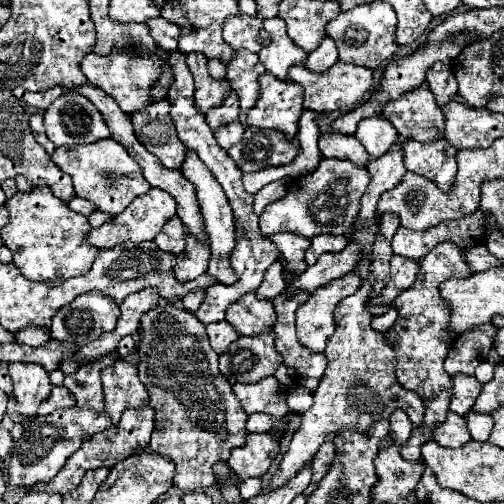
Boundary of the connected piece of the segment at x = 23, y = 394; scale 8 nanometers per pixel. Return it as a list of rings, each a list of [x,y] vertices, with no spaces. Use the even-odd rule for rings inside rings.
[[[8,364],[10,378],[14,382],[16,412],[22,416],[36,416],[38,404],[50,396],[50,374],[38,364]]]

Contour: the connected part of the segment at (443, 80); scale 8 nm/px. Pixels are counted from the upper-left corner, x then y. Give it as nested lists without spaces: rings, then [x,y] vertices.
[[[436,62],[434,66],[428,68],[426,72],[426,82],[430,86],[430,90],[436,96],[436,104],[444,106],[448,104],[456,94],[458,94],[458,84],[456,84],[456,76],[452,74],[450,66]]]

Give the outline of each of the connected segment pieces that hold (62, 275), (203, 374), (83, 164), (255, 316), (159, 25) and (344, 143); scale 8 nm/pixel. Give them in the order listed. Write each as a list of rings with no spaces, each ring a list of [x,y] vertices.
[[[32,188],[30,192],[16,192],[6,200],[10,212],[10,224],[2,228],[2,240],[14,254],[14,266],[28,280],[48,280],[60,284],[70,276],[86,274],[96,258],[98,248],[86,242],[90,224],[86,216],[72,212],[62,200],[58,200],[50,188]]]
[[[160,300],[156,308],[148,310],[140,318],[140,342],[138,342],[138,374],[146,390],[150,392],[150,406],[156,410],[158,428],[152,432],[148,448],[156,454],[170,458],[176,464],[174,486],[192,492],[204,486],[212,486],[214,474],[212,464],[218,460],[228,460],[230,450],[246,444],[246,414],[232,392],[232,386],[218,370],[218,354],[210,348],[206,326],[182,306],[168,300]]]
[[[104,138],[94,144],[80,144],[74,148],[60,146],[52,154],[52,160],[62,172],[74,178],[74,190],[80,198],[94,202],[98,210],[110,216],[118,216],[122,210],[126,210],[126,206],[134,202],[134,198],[144,196],[152,188],[142,176],[142,168],[134,162],[126,148],[122,148],[122,144],[112,138]]]
[[[248,292],[238,300],[238,304],[232,304],[226,312],[226,320],[240,332],[240,334],[260,334],[264,330],[270,330],[276,324],[276,312],[270,300],[258,300],[254,292]]]
[[[154,18],[148,20],[148,30],[154,38],[154,42],[164,50],[164,52],[176,52],[178,50],[178,38],[180,38],[180,26],[178,24],[170,24],[164,18]]]
[[[320,118],[320,140],[318,146],[326,158],[338,156],[340,160],[350,160],[358,166],[366,166],[370,162],[370,154],[354,136],[344,136],[330,130],[330,118]]]

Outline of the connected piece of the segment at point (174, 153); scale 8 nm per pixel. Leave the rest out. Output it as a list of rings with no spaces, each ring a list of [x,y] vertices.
[[[158,100],[130,114],[130,120],[134,124],[138,142],[154,156],[158,156],[166,168],[178,170],[184,162],[186,146],[176,134],[170,108],[172,104],[168,100]]]

